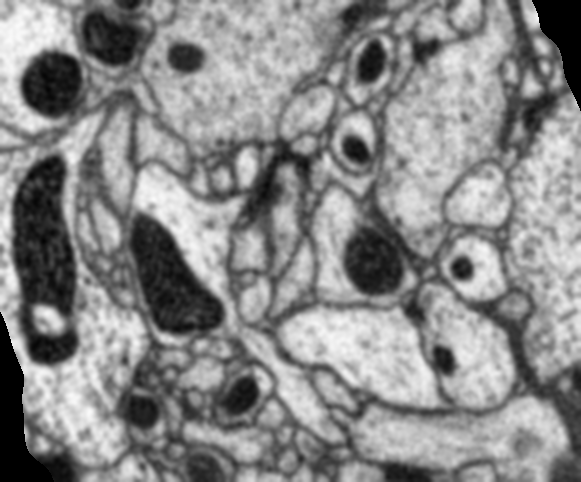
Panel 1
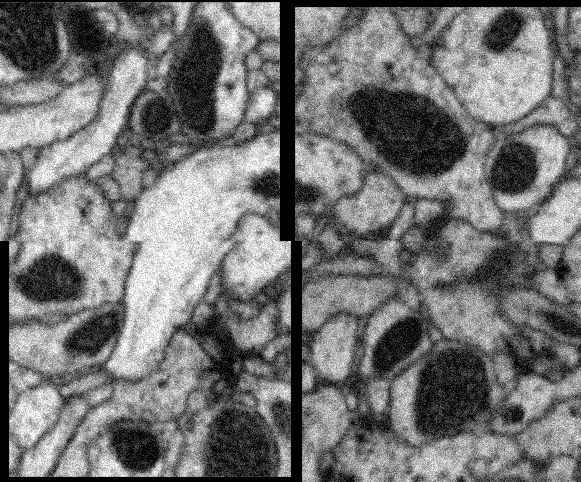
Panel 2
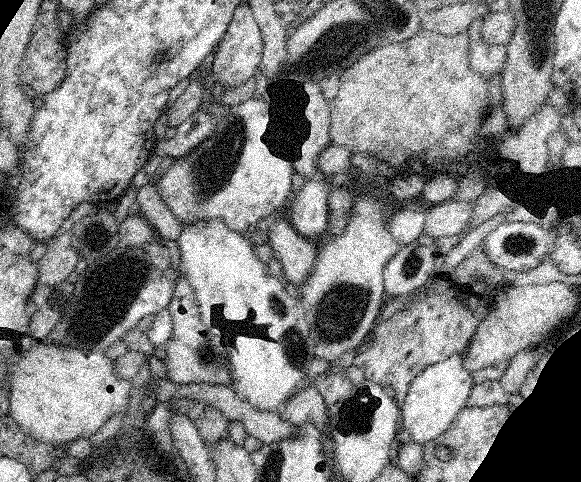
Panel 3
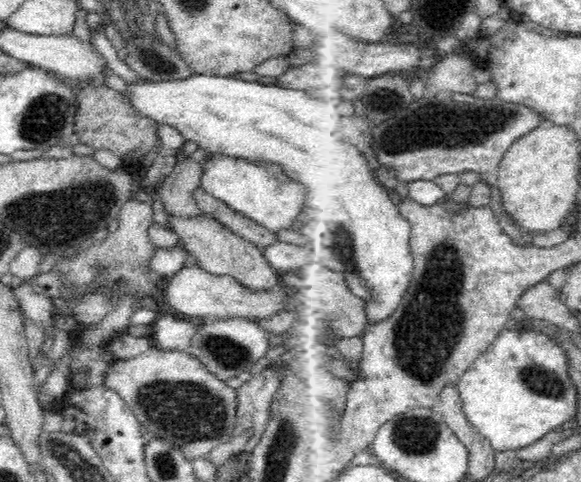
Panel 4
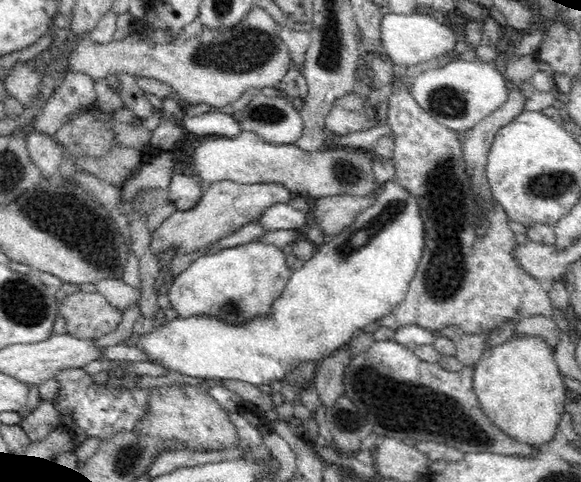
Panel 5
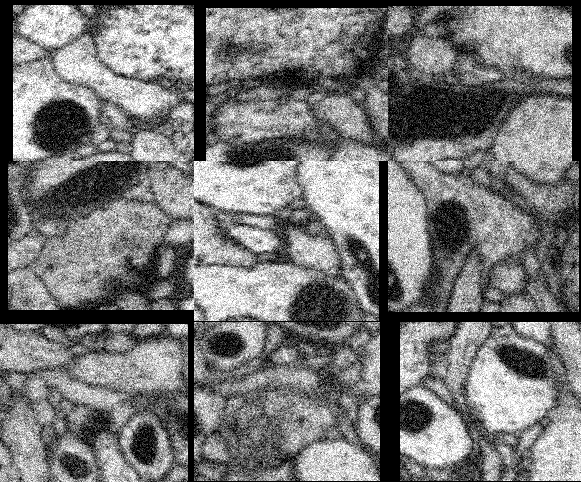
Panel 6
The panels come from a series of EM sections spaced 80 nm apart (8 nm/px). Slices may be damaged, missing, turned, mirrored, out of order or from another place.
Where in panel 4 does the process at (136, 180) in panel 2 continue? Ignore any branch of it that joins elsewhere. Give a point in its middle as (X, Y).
(310, 77)

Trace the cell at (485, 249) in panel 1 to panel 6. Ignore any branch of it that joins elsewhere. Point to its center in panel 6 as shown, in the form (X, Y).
(416, 424)

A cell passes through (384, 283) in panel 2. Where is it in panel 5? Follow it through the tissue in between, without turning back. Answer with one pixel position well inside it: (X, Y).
(224, 207)

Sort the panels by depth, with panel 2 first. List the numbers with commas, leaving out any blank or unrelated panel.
2, 4, 5, 6, 3, 1

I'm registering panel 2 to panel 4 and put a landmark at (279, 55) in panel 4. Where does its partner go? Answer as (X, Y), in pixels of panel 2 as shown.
(94, 208)

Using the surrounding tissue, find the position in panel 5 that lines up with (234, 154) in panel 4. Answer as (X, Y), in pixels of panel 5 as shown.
(211, 302)

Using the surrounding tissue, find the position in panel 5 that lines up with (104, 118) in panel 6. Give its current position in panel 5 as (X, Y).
(63, 325)

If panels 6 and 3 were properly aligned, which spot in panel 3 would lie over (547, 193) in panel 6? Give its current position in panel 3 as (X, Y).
(136, 431)

